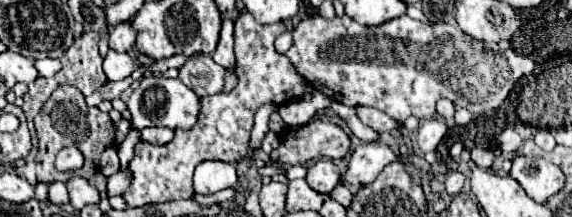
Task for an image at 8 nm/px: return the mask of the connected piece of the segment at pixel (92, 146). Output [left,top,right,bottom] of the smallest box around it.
[35,86,115,184]

